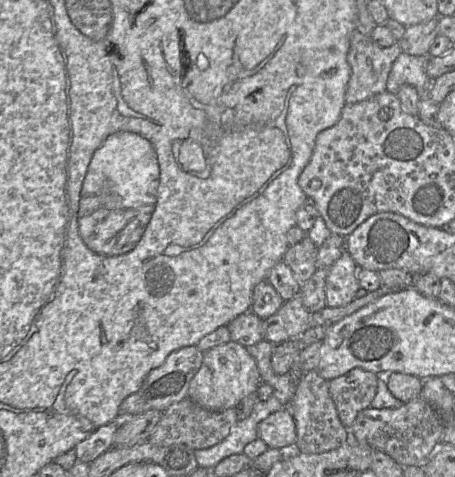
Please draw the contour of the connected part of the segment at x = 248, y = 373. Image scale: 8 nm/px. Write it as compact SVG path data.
M229 341L204 352L201 367L190 381L187 397L206 410L221 412L236 407L248 395L256 394L260 384L255 359L246 347Z

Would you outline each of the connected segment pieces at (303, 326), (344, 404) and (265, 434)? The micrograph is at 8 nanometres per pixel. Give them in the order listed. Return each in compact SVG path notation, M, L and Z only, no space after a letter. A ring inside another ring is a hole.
M299 297L285 301L275 314L264 320L264 340L277 345L298 339L310 328L310 316Z
M353 368L347 373L329 380L329 392L341 423L350 428L358 413L370 407L377 392L380 375Z
M284 407L258 424L258 437L268 448L290 452L297 441L296 424L291 410Z

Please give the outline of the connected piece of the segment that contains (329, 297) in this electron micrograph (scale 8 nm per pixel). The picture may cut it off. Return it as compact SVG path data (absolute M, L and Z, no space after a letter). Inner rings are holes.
M347 251L328 269L325 287L327 307L344 307L356 298L360 290L358 270Z

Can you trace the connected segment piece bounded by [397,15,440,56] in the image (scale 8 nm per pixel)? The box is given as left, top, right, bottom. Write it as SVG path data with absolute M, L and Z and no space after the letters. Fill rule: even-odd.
M437 17L419 24L407 26L403 37L397 42L402 52L422 56L429 53L431 43L438 35L438 19Z

